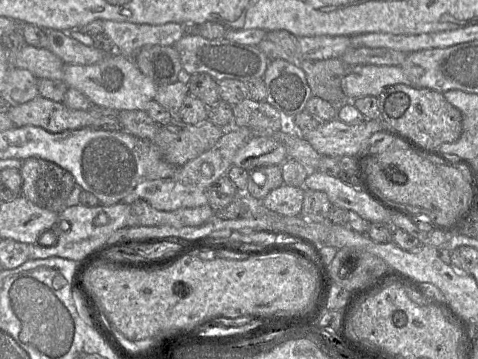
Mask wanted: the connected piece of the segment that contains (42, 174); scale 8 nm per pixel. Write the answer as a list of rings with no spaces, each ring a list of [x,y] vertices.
[[[37,157],[23,160],[18,171],[22,178],[19,195],[35,205],[55,213],[60,213],[64,208],[68,207],[66,206],[66,200],[76,185],[73,176],[68,171],[55,163]]]

